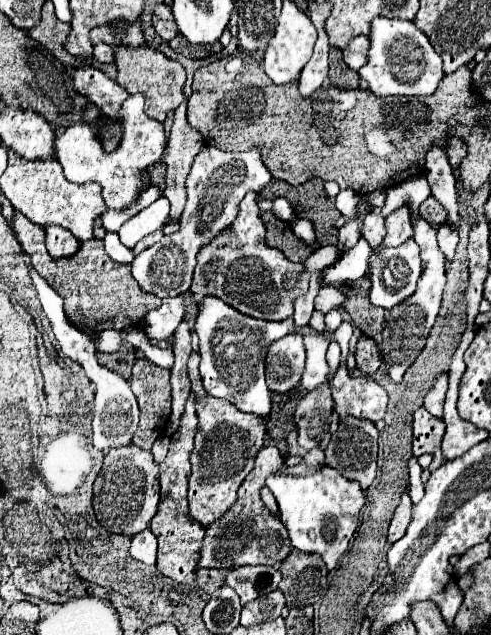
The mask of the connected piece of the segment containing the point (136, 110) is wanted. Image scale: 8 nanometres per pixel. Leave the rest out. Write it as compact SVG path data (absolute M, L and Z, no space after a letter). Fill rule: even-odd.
M129 97L121 107L121 125L123 125L123 141L113 153L105 153L101 147L101 141L97 139L97 133L91 125L79 123L65 133L61 133L55 139L55 159L63 167L63 173L73 183L87 183L95 181L103 187L103 199L109 209L125 209L133 203L137 203L141 193L141 171L155 165L167 145L167 139L163 135L163 125L143 111L143 97Z

